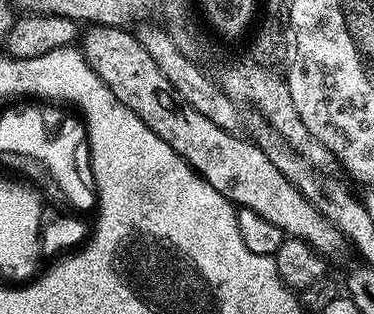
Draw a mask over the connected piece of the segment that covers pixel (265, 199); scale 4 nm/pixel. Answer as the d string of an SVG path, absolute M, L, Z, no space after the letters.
M90 25L81 34L80 52L92 71L100 75L112 95L124 103L144 124L168 147L172 147L204 178L220 195L224 195L235 206L256 211L264 215L268 223L276 223L286 237L298 237L315 251L331 255L344 245L344 238L334 224L294 186L268 159L261 144L250 142L246 137L237 137L222 129L212 119L200 115L200 111L189 109L175 93L172 83L164 79L164 71L156 67L156 59L144 51L133 32L116 25Z

